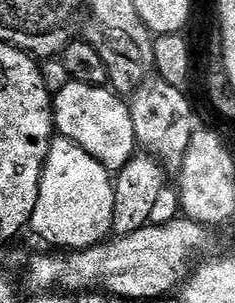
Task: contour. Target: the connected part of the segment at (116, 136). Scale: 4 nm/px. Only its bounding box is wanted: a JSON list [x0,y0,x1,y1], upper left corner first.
[53,80,137,170]

